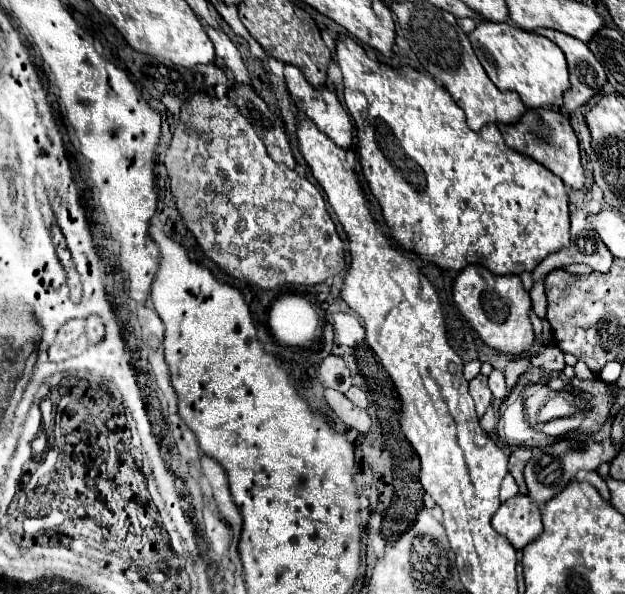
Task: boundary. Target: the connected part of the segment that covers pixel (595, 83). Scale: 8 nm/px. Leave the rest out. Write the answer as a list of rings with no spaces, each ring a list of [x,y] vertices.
[[[535,29],[535,33],[551,39],[555,45],[561,47],[561,51],[567,57],[569,63],[569,75],[571,75],[571,87],[563,95],[565,109],[575,113],[579,107],[583,107],[595,93],[601,91],[605,85],[605,71],[601,63],[595,59],[591,49],[561,31],[551,31],[551,29]]]

